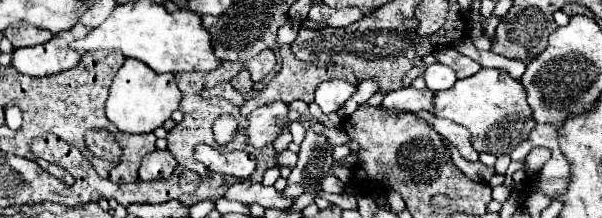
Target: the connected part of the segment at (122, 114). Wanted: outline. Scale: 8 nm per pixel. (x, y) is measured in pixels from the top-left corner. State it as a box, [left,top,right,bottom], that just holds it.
[106,59,182,133]

